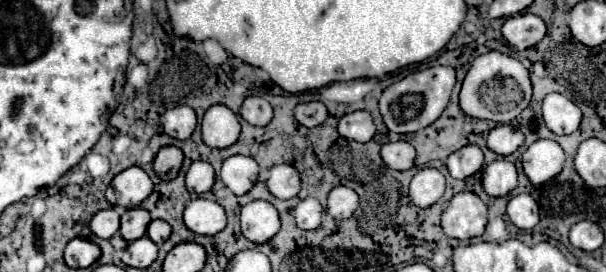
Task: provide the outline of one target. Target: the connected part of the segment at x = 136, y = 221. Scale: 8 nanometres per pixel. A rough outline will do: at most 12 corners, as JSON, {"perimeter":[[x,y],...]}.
{"perimeter":[[143,208],[121,216],[119,234],[127,242],[145,236],[151,216]]}

